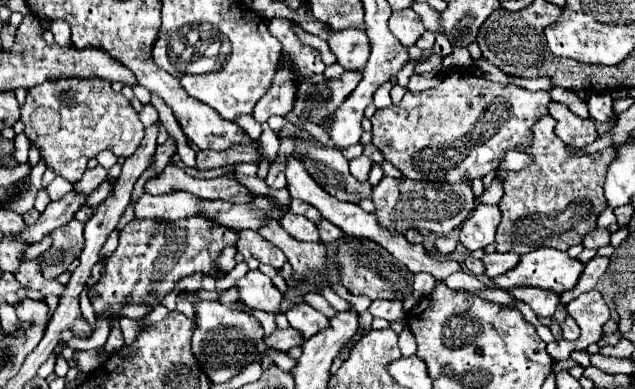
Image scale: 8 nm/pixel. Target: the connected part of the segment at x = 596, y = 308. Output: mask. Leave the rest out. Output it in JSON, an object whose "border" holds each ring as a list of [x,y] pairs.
{"border":[[[590,290],[574,298],[566,308],[568,308],[568,314],[580,326],[580,336],[576,340],[580,344],[576,348],[584,348],[586,342],[594,344],[602,338],[602,326],[608,322],[610,312],[598,290]]]}

